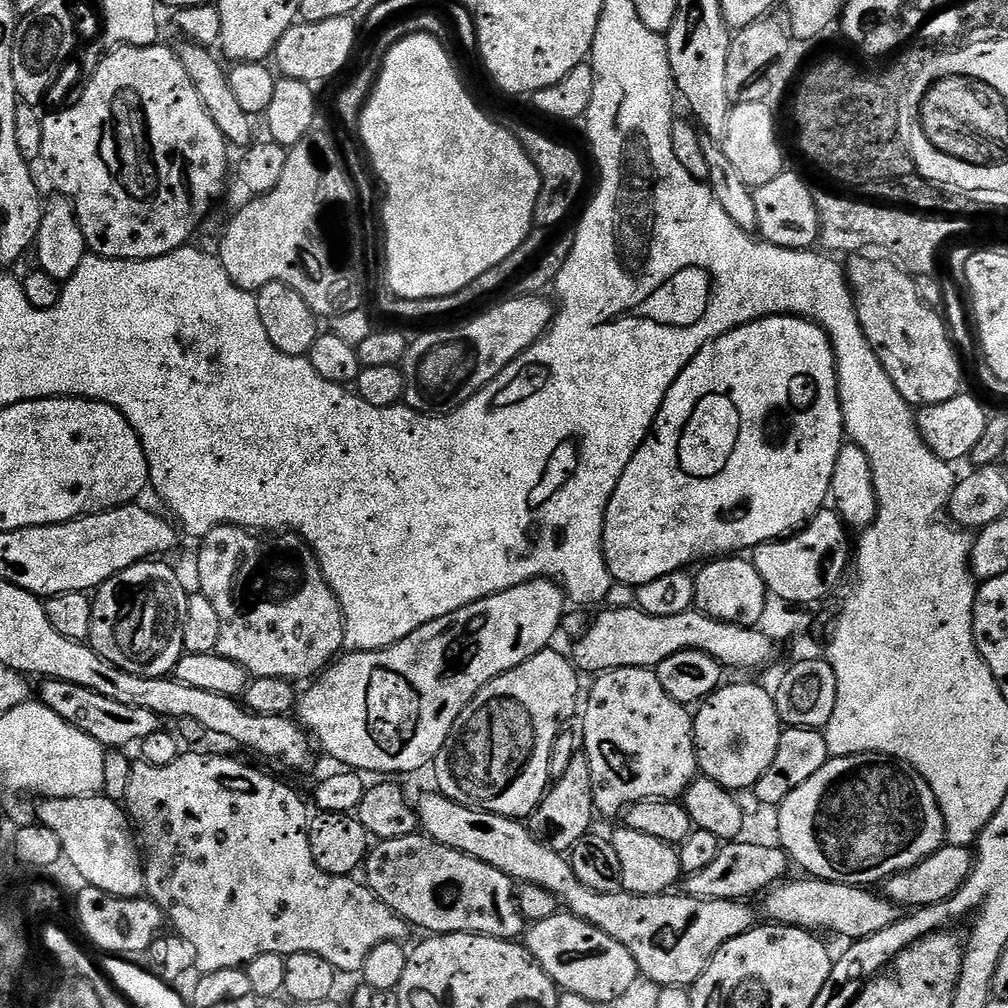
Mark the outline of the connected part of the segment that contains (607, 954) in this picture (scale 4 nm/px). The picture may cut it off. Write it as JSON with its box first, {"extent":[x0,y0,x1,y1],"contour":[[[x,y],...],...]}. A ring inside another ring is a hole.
{"extent":[526,910,640,1006],"contour":[[[567,910],[557,911],[555,916],[537,920],[527,929],[526,947],[528,952],[546,970],[548,977],[555,982],[557,989],[564,992],[582,994],[597,1006],[615,1005],[616,1000],[630,989],[640,968],[634,962],[634,954],[614,942],[610,934],[598,930],[590,922],[572,915]]]}

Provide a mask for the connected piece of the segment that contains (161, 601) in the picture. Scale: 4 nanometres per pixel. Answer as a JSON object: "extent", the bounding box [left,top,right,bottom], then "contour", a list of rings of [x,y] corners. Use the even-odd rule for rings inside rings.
{"extent":[90,562,190,678],"contour":[[[141,562],[111,576],[105,584],[95,589],[90,618],[90,647],[102,658],[114,662],[130,674],[146,678],[158,678],[175,673],[176,663],[185,655],[182,630],[186,626],[186,606],[190,595],[184,589],[180,576],[168,564],[160,562]]]}

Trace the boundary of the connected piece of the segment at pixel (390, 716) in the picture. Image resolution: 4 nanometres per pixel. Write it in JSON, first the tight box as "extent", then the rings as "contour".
{"extent":[299,578,566,774],"contour":[[[551,578],[531,580],[525,584],[514,586],[505,592],[482,598],[462,610],[454,610],[454,614],[446,614],[446,618],[438,618],[434,622],[414,630],[414,634],[402,638],[402,642],[398,642],[389,648],[383,648],[377,652],[348,652],[341,655],[335,663],[320,673],[318,679],[313,683],[317,684],[305,696],[303,693],[299,697],[299,723],[311,733],[315,743],[319,747],[321,744],[340,763],[337,765],[343,766],[345,769],[359,770],[361,773],[369,774],[368,772],[416,772],[419,768],[426,767],[427,764],[429,767],[443,750],[445,742],[448,741],[448,735],[452,733],[452,727],[458,722],[462,710],[466,710],[468,703],[494,678],[522,666],[522,662],[534,658],[534,654],[543,652],[545,648],[553,643],[552,639],[555,638],[556,631],[559,630],[560,623],[564,620],[564,604],[566,605],[566,593],[555,580]]]}

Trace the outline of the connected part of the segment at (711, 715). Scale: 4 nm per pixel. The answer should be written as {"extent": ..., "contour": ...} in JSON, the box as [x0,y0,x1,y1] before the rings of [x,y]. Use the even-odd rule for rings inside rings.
{"extent":[692,684,782,789],"contour":[[[728,684],[716,689],[707,700],[695,709],[692,735],[696,738],[696,763],[699,771],[707,779],[718,782],[723,788],[755,789],[758,778],[770,770],[770,762],[774,762],[774,754],[778,754],[778,742],[782,725],[776,709],[773,693],[756,684]]]}

